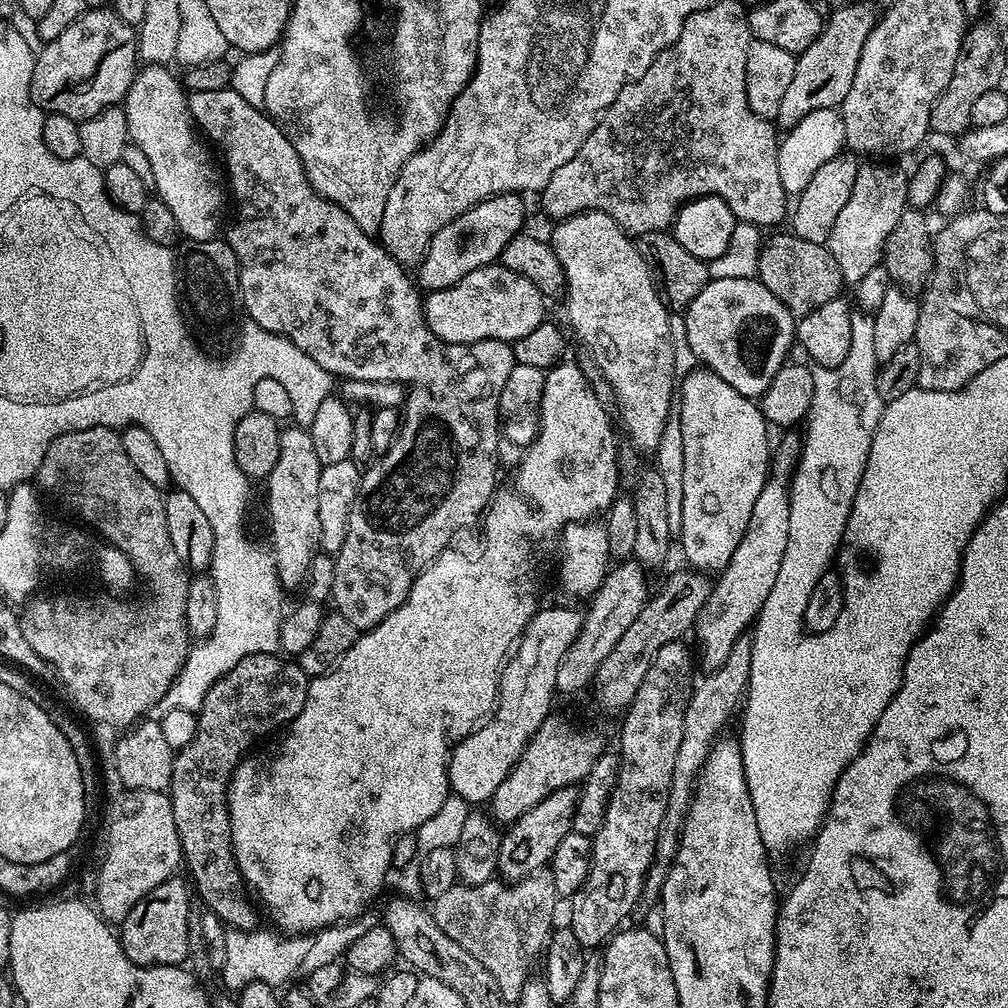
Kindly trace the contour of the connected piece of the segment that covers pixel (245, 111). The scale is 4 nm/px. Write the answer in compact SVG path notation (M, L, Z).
M230 86L222 90L192 92L188 96L188 109L197 129L213 145L216 143L224 151L225 165L223 164L223 167L226 169L226 180L230 185L231 195L232 192L236 195L236 212L240 215L233 222L232 229L226 233L226 239L232 245L240 267L239 299L242 301L242 308L248 311L247 319L251 323L257 324L258 327L266 329L267 332L285 336L287 340L294 342L294 346L298 346L298 350L310 354L310 358L314 358L314 362L318 362L318 366L322 366L322 370L326 370L333 378L399 380L408 387L396 440L390 446L390 450L377 459L380 461L369 472L367 469L361 475L360 492L354 498L354 506L350 510L348 533L339 552L335 553L333 562L334 578L330 600L331 603L336 603L333 604L335 611L340 612L342 618L347 618L361 633L369 632L374 626L381 624L390 613L398 610L398 606L402 606L402 602L406 602L417 576L425 568L430 567L449 547L449 544L446 543L446 536L448 536L446 530L452 526L452 522L456 524L460 520L460 512L462 512L460 508L474 510L474 506L476 506L476 510L481 508L485 513L488 505L492 502L492 497L498 491L496 464L498 465L500 460L502 439L502 433L499 432L500 419L502 419L500 399L502 398L502 389L506 387L506 378L510 378L510 370L514 370L514 366L517 364L512 353L512 344L506 340L479 340L473 344L447 344L445 340L439 340L428 329L428 323L424 317L422 296L413 277L409 273L407 276L404 273L407 271L389 255L384 245L359 228L354 222L354 218L350 218L350 214L346 214L337 204L332 204L325 196L314 190L294 146L290 146L286 134L268 117L267 112L250 106L250 102L246 102L246 98L242 98L242 94L238 94Z

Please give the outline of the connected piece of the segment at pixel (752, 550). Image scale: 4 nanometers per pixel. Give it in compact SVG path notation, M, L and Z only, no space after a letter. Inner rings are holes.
M786 432L774 450L770 464L769 477L762 488L762 493L755 499L750 520L746 525L745 536L734 550L729 564L719 573L718 579L712 585L712 593L708 595L706 606L702 606L700 616L696 620L694 637L700 643L700 658L698 660L708 667L708 670L720 668L730 658L730 650L738 642L740 636L749 631L750 625L760 612L762 602L770 594L774 582L778 578L778 570L782 567L790 527L790 485L791 475L795 471L802 451L801 435Z

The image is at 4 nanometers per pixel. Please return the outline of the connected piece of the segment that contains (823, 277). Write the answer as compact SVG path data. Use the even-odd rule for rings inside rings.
M788 230L763 241L758 258L758 279L797 318L810 314L842 292L841 275L831 250L818 242L806 242L806 238L798 238Z

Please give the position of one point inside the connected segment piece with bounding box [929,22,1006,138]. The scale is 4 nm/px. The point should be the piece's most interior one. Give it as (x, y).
(979, 66)

